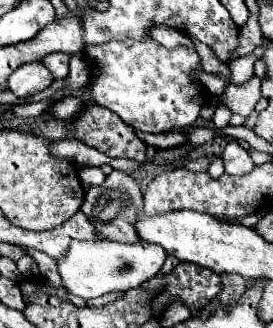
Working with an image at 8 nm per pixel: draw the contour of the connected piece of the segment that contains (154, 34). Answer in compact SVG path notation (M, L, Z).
M154 25L154 27L150 29L150 37L152 37L154 41L158 41L160 45L164 45L164 47L178 47L178 45L192 47L192 41L190 41L184 33L176 31L176 29L172 29L172 27L164 27L164 25Z

